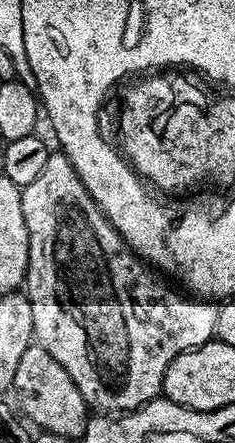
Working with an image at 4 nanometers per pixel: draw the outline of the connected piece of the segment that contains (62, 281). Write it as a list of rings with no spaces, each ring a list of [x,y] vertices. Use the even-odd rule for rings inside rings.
[[[51,154],[44,170],[31,184],[22,188],[22,209],[24,210],[24,222],[28,226],[30,235],[30,266],[26,269],[26,279],[24,281],[25,295],[30,297],[32,306],[32,322],[34,323],[34,340],[36,343],[48,350],[56,361],[60,362],[64,370],[71,375],[72,381],[83,395],[84,402],[90,410],[98,414],[121,414],[124,412],[134,412],[140,405],[148,403],[149,400],[159,399],[164,374],[168,366],[181,352],[191,352],[194,348],[207,340],[213,340],[216,336],[218,326],[219,305],[209,304],[206,300],[189,300],[186,296],[181,296],[178,292],[173,292],[160,277],[157,276],[153,267],[147,266],[132,251],[129,244],[123,240],[117,228],[110,223],[94,204],[94,199],[88,194],[84,182],[78,177],[74,170],[74,165],[64,154]]]

